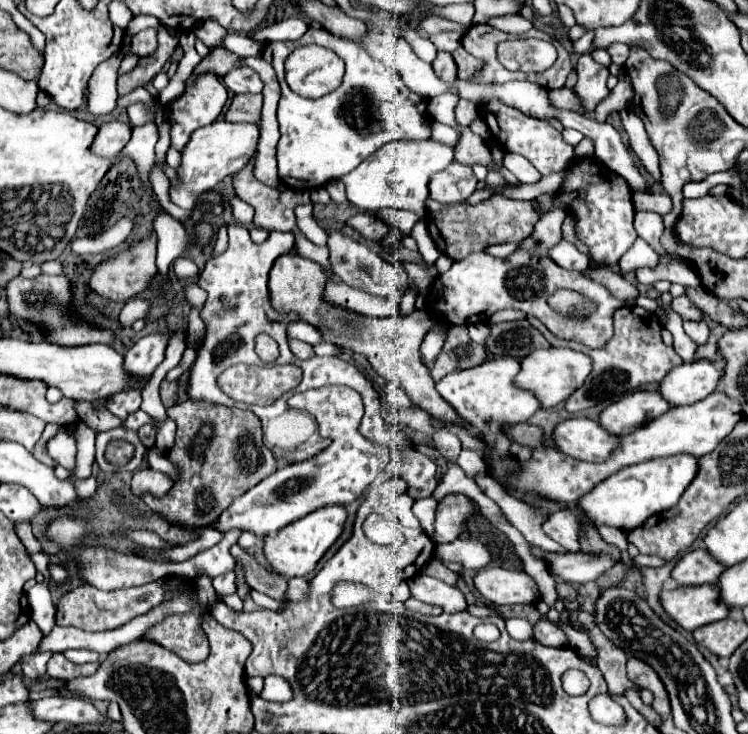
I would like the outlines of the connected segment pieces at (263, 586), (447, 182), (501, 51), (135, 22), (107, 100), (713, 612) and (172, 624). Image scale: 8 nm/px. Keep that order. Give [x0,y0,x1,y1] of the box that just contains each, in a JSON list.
[[230,545,288,601],[430,163,476,203],[498,39,556,73],[126,15,160,35],[88,53,122,115],[660,585,730,631],[140,607,210,661]]

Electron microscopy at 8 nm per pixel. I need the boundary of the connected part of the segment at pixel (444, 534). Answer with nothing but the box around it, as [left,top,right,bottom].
[436,493,474,543]

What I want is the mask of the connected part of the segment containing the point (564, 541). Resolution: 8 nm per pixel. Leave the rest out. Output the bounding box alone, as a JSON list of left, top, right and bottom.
[544,511,580,553]

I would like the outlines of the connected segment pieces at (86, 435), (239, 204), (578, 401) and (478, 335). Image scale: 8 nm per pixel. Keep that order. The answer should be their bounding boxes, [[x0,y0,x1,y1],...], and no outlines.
[[74,423,96,479],[230,197,254,225],[526,305,682,413],[468,323,490,344]]

